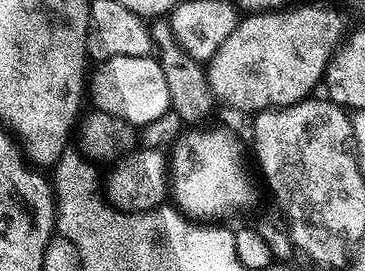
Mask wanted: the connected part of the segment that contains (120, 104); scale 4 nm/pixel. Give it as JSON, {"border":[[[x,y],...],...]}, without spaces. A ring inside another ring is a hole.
{"border":[[[117,55],[107,61],[99,61],[89,73],[89,101],[100,113],[108,113],[117,119],[125,119],[133,127],[148,125],[155,118],[167,113],[171,109],[169,88],[166,87],[165,77],[158,60],[154,56],[138,57],[137,55]]]}

